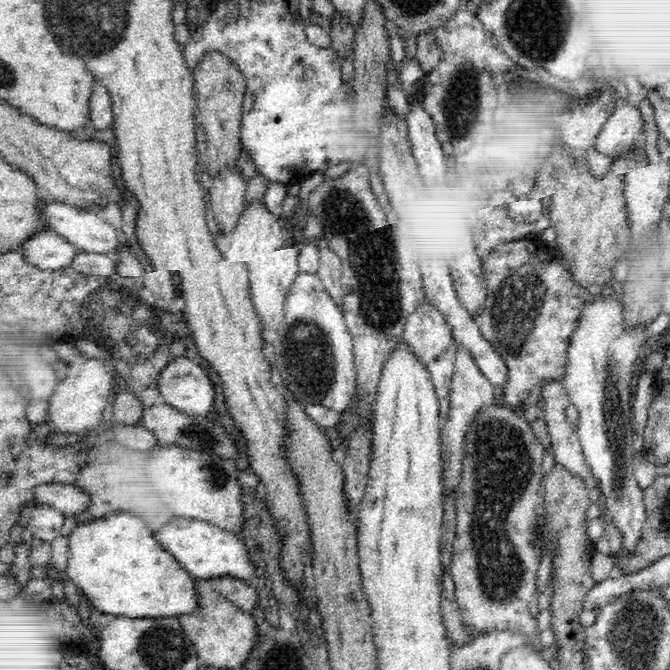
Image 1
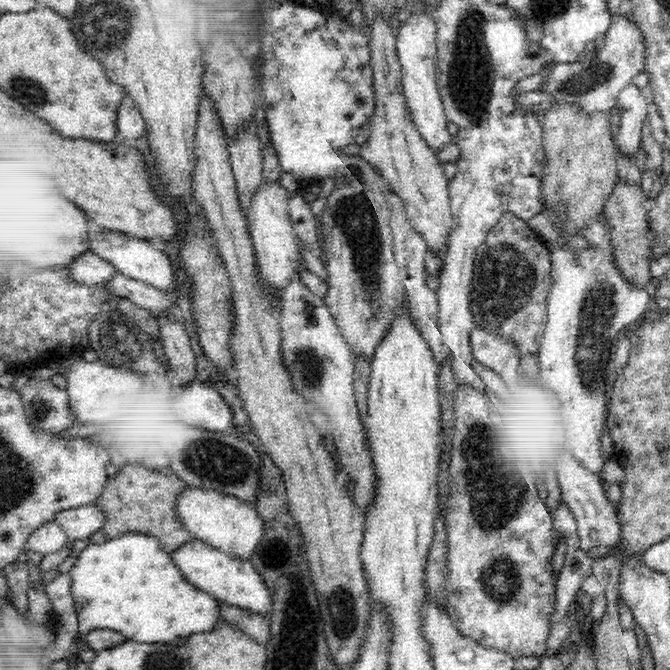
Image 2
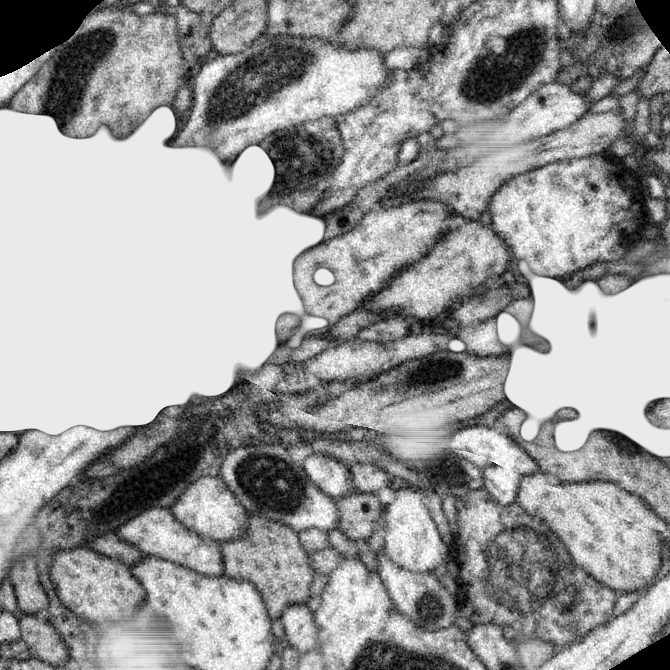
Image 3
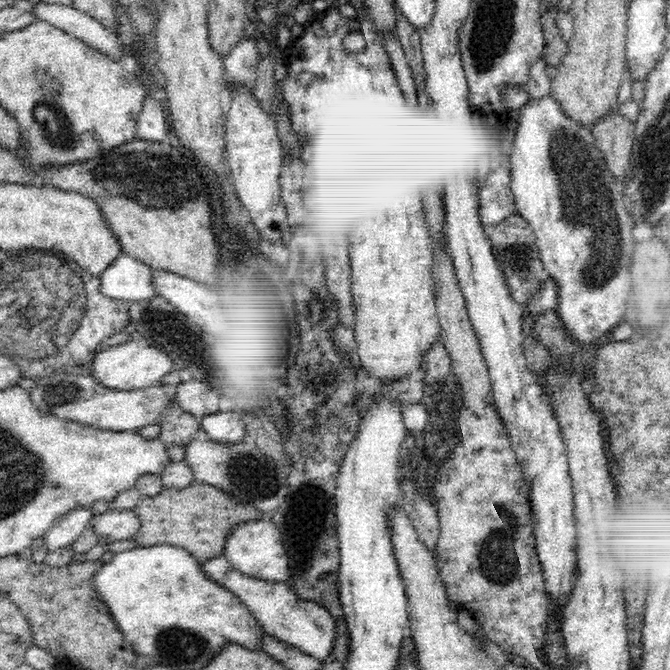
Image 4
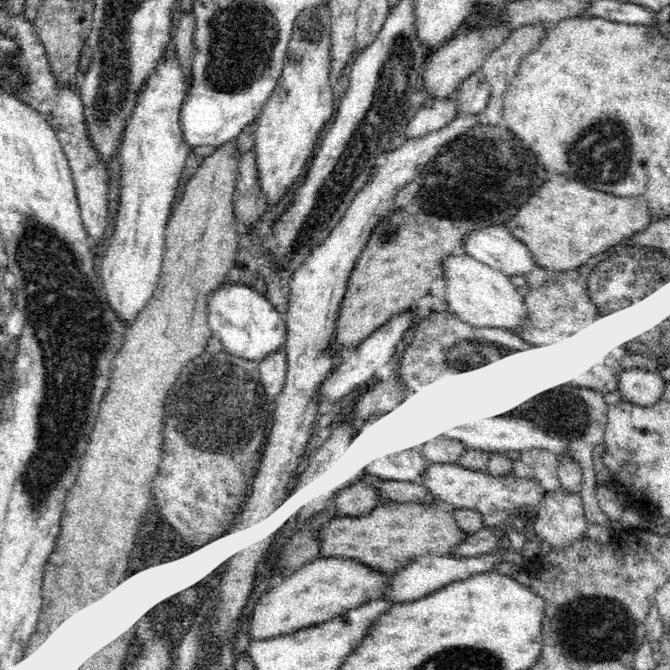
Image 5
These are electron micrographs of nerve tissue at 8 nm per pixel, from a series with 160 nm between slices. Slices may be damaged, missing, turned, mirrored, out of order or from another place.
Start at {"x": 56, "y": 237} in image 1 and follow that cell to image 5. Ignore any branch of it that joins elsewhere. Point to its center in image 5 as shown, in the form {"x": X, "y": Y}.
{"x": 496, "y": 247}

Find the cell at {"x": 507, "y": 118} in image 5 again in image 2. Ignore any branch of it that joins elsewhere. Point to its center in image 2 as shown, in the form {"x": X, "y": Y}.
{"x": 35, "y": 57}

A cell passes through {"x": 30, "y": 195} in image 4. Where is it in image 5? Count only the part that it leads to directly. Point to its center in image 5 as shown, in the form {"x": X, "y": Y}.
{"x": 566, "y": 223}

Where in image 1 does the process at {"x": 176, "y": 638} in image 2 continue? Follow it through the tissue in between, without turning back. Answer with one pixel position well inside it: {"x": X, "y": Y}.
{"x": 122, "y": 570}

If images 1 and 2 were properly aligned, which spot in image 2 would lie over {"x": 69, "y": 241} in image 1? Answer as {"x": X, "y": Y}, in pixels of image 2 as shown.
{"x": 87, "y": 252}

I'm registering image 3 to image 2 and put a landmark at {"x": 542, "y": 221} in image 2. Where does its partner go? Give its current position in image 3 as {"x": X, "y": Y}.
{"x": 321, "y": 106}

